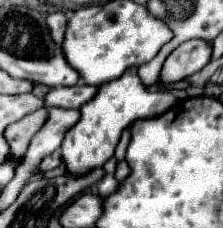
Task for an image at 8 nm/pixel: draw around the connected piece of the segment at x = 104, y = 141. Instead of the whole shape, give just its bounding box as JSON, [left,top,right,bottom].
[61,68,177,176]

